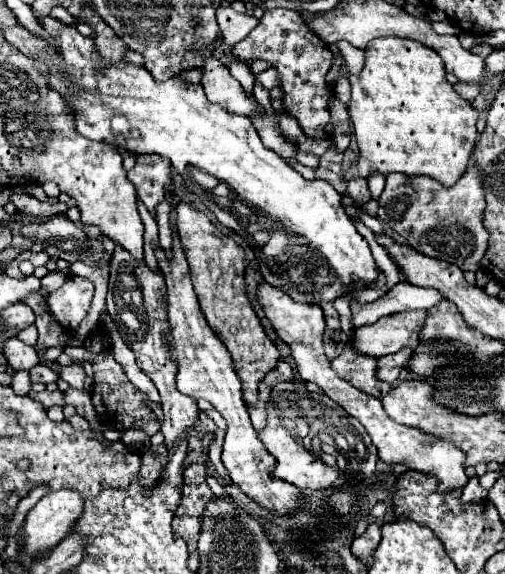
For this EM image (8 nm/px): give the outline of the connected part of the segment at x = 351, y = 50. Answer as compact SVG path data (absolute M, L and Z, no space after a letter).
M338 42L338 48L340 48L342 56L344 56L348 74L356 74L358 70L362 70L362 64L364 64L364 50L358 50L358 48L350 46L348 42Z

